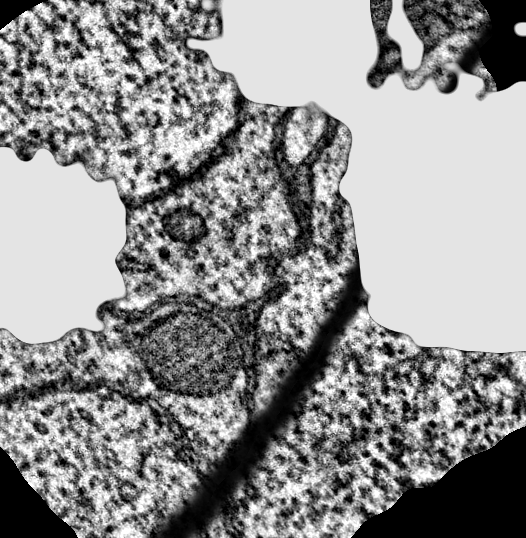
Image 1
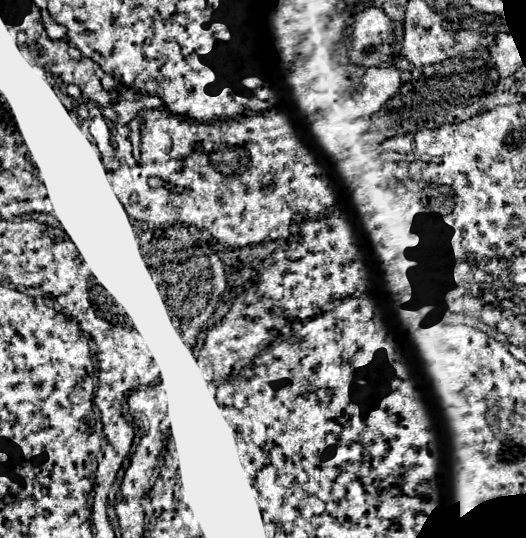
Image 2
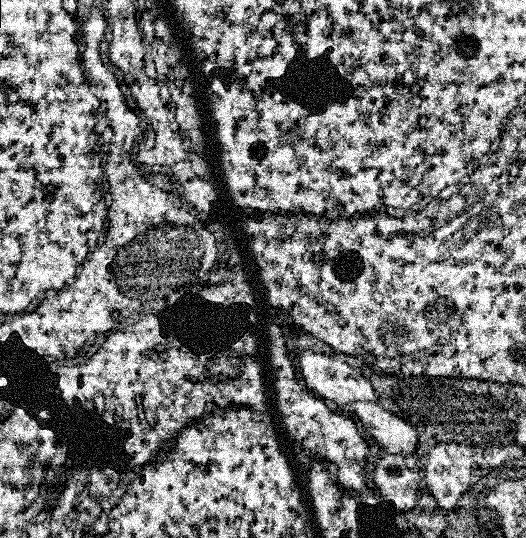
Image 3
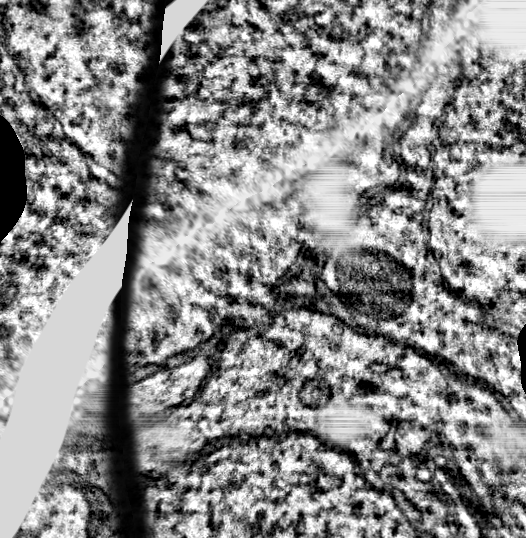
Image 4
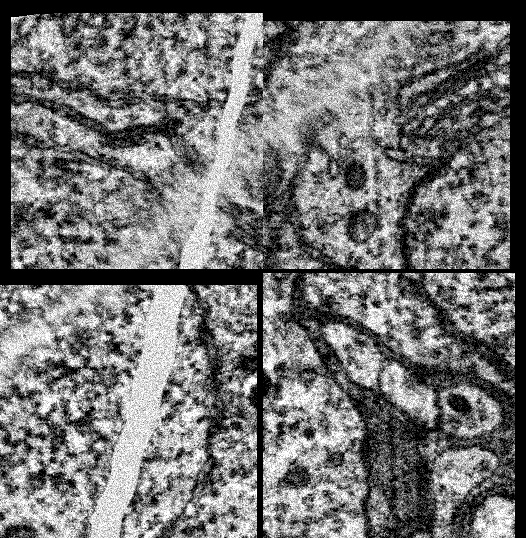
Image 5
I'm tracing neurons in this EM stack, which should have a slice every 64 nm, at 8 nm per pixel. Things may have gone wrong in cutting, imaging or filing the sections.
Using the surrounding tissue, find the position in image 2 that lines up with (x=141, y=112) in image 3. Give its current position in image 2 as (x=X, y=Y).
(x=133, y=447)

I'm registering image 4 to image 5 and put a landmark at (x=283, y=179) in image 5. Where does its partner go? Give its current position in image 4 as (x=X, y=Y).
(x=370, y=320)

